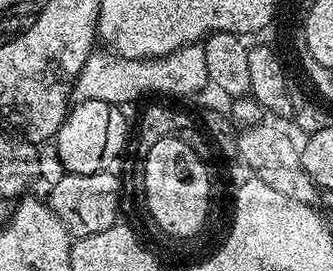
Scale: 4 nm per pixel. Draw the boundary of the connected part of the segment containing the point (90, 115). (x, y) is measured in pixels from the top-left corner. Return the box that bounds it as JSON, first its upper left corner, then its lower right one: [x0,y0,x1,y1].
[54,101,128,175]

